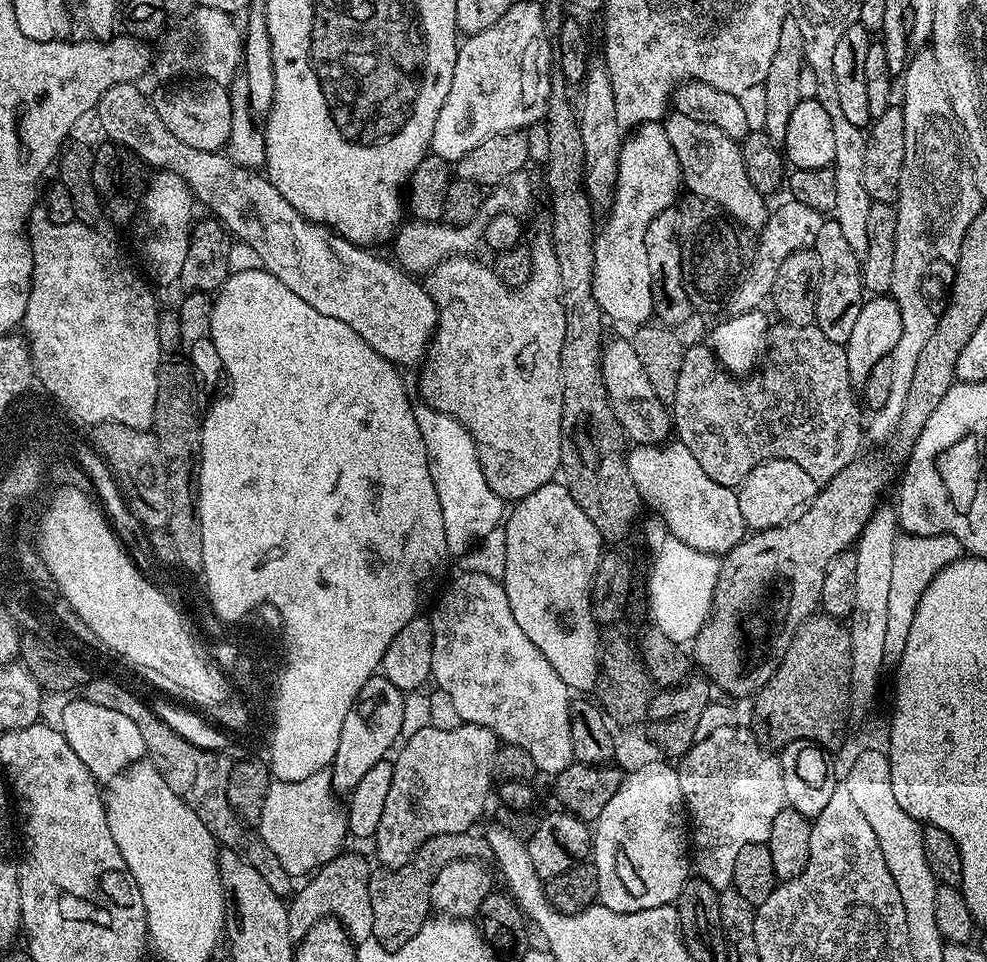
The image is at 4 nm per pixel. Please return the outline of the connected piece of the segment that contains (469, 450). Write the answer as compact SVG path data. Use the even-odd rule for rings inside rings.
M428 404L415 405L418 430L426 442L426 454L430 466L430 478L434 478L434 490L438 490L438 502L442 502L442 522L446 526L446 546L453 557L463 557L464 553L479 544L490 530L501 527L506 516L506 504L486 482L478 458L474 438L450 414L439 412Z

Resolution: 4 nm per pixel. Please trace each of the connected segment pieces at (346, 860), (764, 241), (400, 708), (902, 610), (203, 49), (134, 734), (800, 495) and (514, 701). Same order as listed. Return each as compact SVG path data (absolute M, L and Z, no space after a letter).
M341 853L320 869L317 869L289 899L287 925L294 944L304 940L310 926L322 919L337 919L347 930L353 943L373 939L374 910L371 909L369 878L371 866L356 856Z
M791 198L785 199L785 204L780 204L768 213L768 221L759 229L760 241L756 244L756 253L751 253L750 263L740 278L736 291L728 297L727 311L737 316L743 312L754 312L761 307L760 303L767 301L772 294L774 278L778 278L778 270L782 262L790 258L803 248L812 248L818 238L818 230L822 230L825 217L818 210L810 210L810 206L802 206L802 202Z
M382 674L372 676L366 686L358 690L358 698L350 710L346 710L346 722L342 722L342 734L338 734L336 758L330 765L341 793L344 791L344 794L350 794L360 779L374 767L374 762L385 759L393 751L394 745L401 739L400 731L404 728L404 700L405 693L400 692L398 686L394 686L394 682Z
M937 532L922 536L897 535L894 542L894 567L890 577L890 595L888 595L886 613L886 654L885 665L895 666L900 662L902 650L906 650L906 634L910 630L910 622L914 622L914 614L918 610L918 602L930 586L930 582L946 566L961 559L962 549L958 538Z
M197 5L194 8L194 26L198 40L193 50L168 50L165 53L158 52L153 59L152 72L160 79L178 78L182 72L194 72L199 77L212 79L218 84L229 87L239 73L243 61L243 33L239 23L234 22L235 17L218 8L210 8Z
M77 698L61 710L58 727L66 742L70 742L70 750L82 758L82 763L98 782L110 782L124 769L145 759L144 728L111 704Z
M767 460L754 466L754 470L750 470L750 474L740 484L736 492L738 510L742 510L744 523L749 529L777 528L811 504L817 491L818 485L814 478L810 478L810 474L806 474L798 462Z
M461 571L459 575L453 578L452 585L444 593L442 593L443 591L439 593L439 596L441 595L440 601L437 602L436 609L430 613L432 637L434 638L431 679L434 684L436 680L435 687L439 691L450 694L450 702L454 702L454 710L458 710L463 723L477 724L483 728L489 728L495 734L497 741L522 746L522 750L526 750L526 754L530 754L530 758L534 758L536 767L541 773L555 774L566 770L574 762L572 759L572 743L570 742L570 706L573 701L570 689L566 686L566 682L562 682L562 678L558 678L558 670L554 670L554 666L550 666L550 662L546 662L542 650L538 650L538 646L534 646L534 642L530 642L530 638L526 638L526 633L518 627L518 621L514 619L514 614L510 611L510 602L506 599L506 590L503 583L490 578L486 574L478 574L477 572Z

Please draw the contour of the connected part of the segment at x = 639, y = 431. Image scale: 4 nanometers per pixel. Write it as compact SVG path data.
M631 339L612 340L603 345L600 353L600 373L606 386L606 394L610 406L614 410L614 418L622 426L625 437L633 445L662 444L673 435L672 413L669 405L654 394L654 386L650 386L650 378L646 378L646 370L634 354Z

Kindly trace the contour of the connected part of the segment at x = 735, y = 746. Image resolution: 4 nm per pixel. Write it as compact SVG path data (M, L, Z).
M727 726L714 730L708 737L699 737L679 761L678 771L686 815L690 821L690 855L695 875L710 882L710 886L717 890L731 888L734 861L738 859L742 846L767 844L774 817L786 807L780 757L760 743L751 727Z

